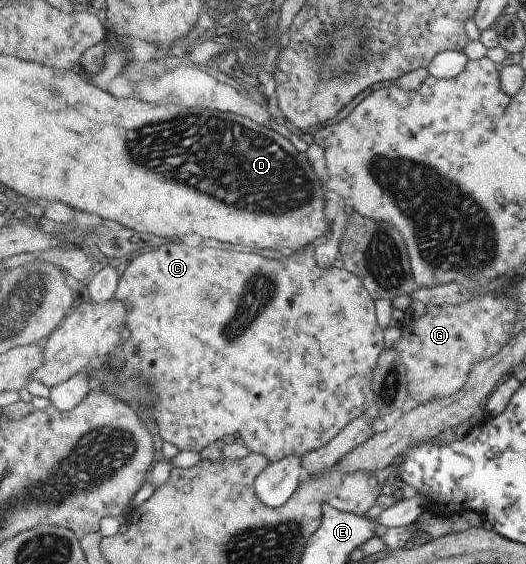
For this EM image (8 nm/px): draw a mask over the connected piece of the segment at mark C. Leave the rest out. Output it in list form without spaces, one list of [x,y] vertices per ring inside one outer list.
[[[177,239],[170,240],[168,243],[164,244],[162,247],[154,251],[146,251],[140,253],[127,265],[125,272],[121,276],[119,281],[119,288],[117,289],[116,299],[126,302],[131,305],[131,312],[129,313],[128,330],[129,338],[124,341],[120,353],[126,358],[127,361],[127,371],[134,376],[141,376],[145,383],[150,386],[149,391],[155,394],[153,401],[153,413],[155,414],[155,421],[158,425],[158,438],[159,440],[164,440],[169,443],[174,444],[179,451],[204,451],[210,443],[214,443],[216,440],[222,439],[222,437],[228,437],[228,435],[234,435],[235,437],[240,436],[244,441],[244,445],[251,451],[251,453],[256,453],[260,455],[265,455],[271,463],[279,462],[281,459],[288,457],[289,455],[304,455],[312,450],[319,450],[321,447],[327,446],[349,423],[355,421],[360,416],[373,410],[375,405],[375,388],[374,379],[376,366],[379,365],[380,356],[383,354],[384,345],[384,331],[380,329],[380,323],[378,323],[378,313],[376,313],[376,305],[374,305],[374,298],[370,297],[367,287],[362,283],[359,275],[355,273],[350,273],[344,268],[328,268],[324,269],[320,267],[316,257],[308,257],[295,254],[290,254],[286,252],[286,257],[281,259],[272,259],[264,257],[264,255],[258,255],[254,251],[248,249],[242,249],[242,247],[229,247],[228,249],[222,249],[222,247],[210,247],[210,245],[204,245],[201,243],[197,247],[189,247],[186,243],[183,243]]]

